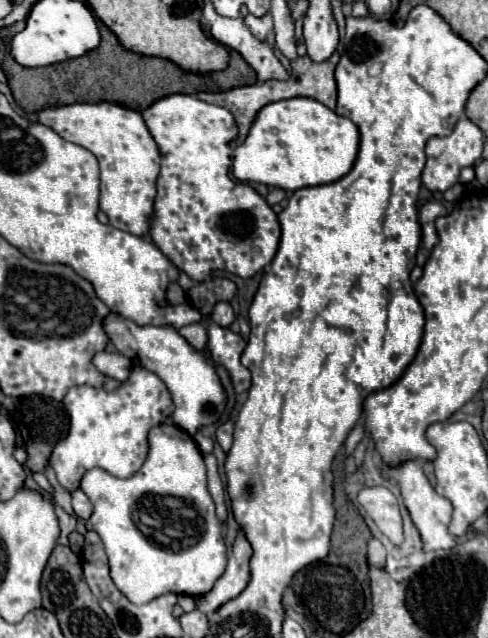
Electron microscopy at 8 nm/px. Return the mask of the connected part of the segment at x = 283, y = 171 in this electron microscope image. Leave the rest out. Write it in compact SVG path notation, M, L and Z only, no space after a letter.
M291 98L266 104L248 130L244 144L234 150L232 174L240 182L260 182L288 194L304 188L330 184L348 174L358 152L358 128L312 98Z

